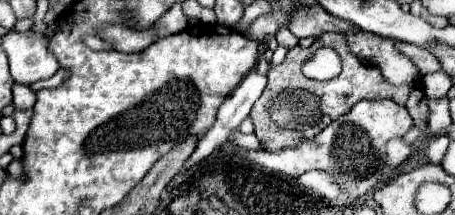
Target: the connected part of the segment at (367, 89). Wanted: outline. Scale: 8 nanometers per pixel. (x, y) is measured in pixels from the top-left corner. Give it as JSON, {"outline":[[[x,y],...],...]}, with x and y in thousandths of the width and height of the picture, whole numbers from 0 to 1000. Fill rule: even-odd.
{"outline":[[[716,153],[716,191],[734,191],[734,237],[747,256],[752,274],[752,358],[734,358],[734,544],[743,544],[743,526],[765,526],[774,507],[778,479],[787,479],[791,460],[826,460],[826,451],[857,451],[866,470],[875,470],[879,488],[892,479],[897,433],[905,414],[919,414],[923,386],[905,377],[901,395],[862,395],[853,386],[835,321],[826,302],[804,302],[796,284],[787,284],[787,265],[769,256],[769,237],[760,228],[760,181],[752,163],[738,153]]]}

